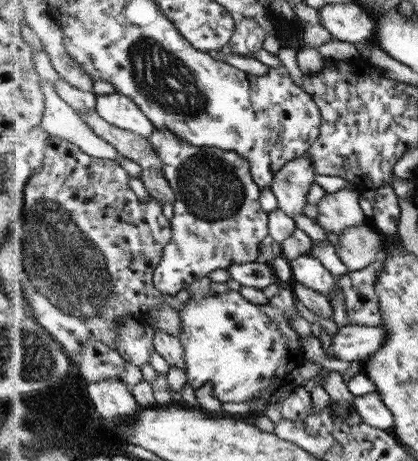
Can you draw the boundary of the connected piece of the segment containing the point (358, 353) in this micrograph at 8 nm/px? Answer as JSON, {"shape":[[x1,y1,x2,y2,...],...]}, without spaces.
{"shape":[[340,326,332,336,333,357,345,362,365,362,387,341,385,326]]}

